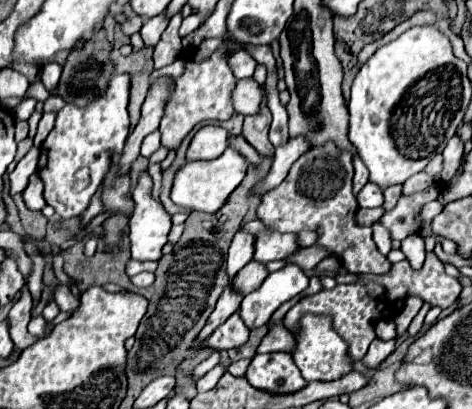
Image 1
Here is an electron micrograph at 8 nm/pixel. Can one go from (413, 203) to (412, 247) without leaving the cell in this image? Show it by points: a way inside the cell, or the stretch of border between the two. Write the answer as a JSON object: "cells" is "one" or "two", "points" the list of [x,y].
{"cells":"two","points":[[401,242],[401,240],[404,240],[407,236],[412,235],[413,232],[416,232],[420,234],[422,237],[424,237]]}

